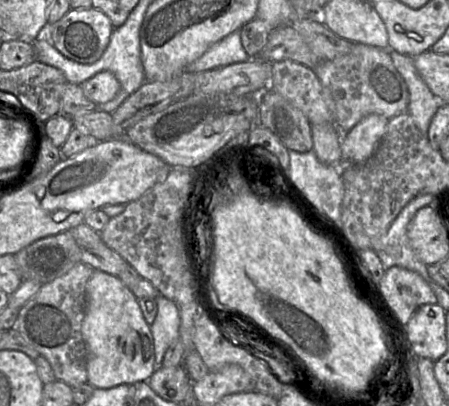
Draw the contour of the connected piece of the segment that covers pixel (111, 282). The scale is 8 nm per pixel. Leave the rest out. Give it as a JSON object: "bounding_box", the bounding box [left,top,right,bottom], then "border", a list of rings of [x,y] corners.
{"bounding_box":[81,271,154,388],"border":[[[93,271],[86,284],[86,310],[81,334],[87,349],[87,383],[94,388],[132,385],[148,381],[154,373],[150,325],[143,317],[138,299],[118,276]]]}

